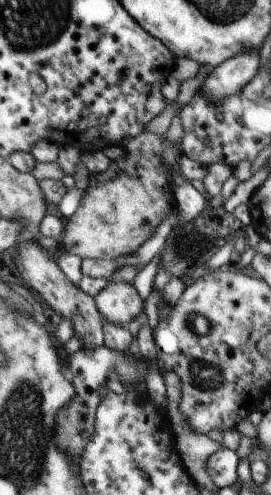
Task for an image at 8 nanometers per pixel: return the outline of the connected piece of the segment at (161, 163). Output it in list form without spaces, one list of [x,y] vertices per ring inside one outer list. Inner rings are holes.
[[[178,115],[172,117],[170,126],[164,134],[140,133],[124,143],[126,156],[122,160],[111,161],[102,173],[86,173],[86,189],[78,210],[71,216],[67,232],[59,242],[68,254],[99,261],[124,261],[124,257],[132,257],[136,247],[147,237],[152,237],[156,229],[160,229],[160,219],[170,211],[171,188],[169,187],[169,171],[179,173],[178,159],[182,156],[179,147],[182,142],[183,129]]]

